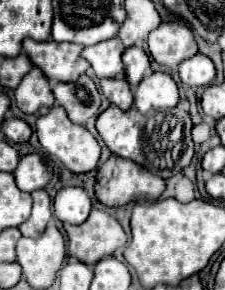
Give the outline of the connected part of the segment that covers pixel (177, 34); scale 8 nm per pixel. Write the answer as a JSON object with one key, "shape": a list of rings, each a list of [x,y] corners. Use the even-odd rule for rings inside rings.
{"shape":[[[161,22],[159,28],[151,32],[147,44],[153,60],[169,70],[173,70],[181,60],[197,54],[193,30],[183,22]]]}

